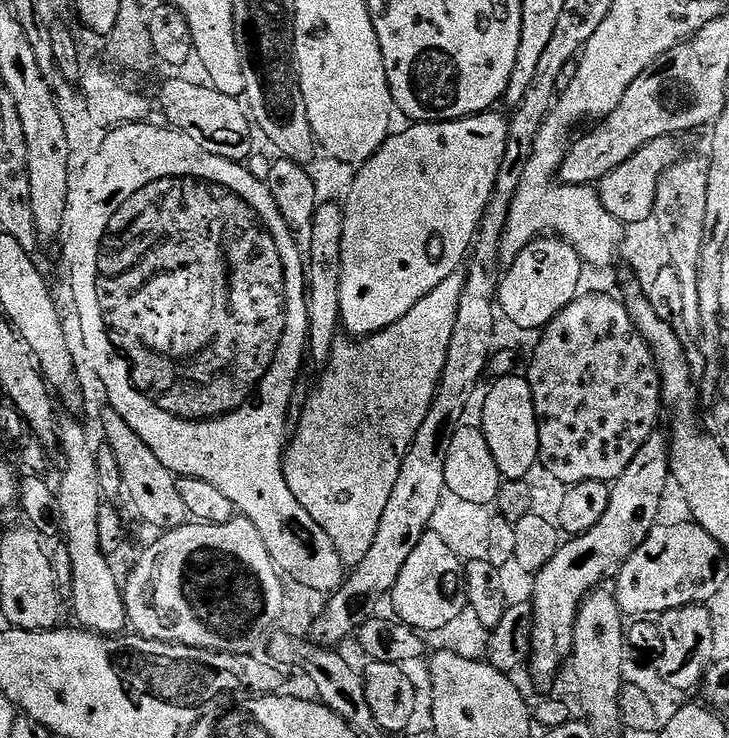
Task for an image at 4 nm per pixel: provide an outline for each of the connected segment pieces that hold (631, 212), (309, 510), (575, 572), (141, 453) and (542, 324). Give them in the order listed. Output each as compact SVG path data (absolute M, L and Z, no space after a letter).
M675 136L654 138L654 142L642 146L633 156L626 158L622 166L606 174L600 181L598 191L602 206L606 206L606 210L610 210L610 214L614 214L614 218L618 218L621 224L631 226L653 217L659 178L668 167L681 159L680 142Z
M463 275L451 276L446 278L446 282L434 286L434 290L430 290L430 294L426 294L426 298L422 298L422 302L418 302L418 306L414 306L414 310L406 314L406 318L394 322L394 326L376 332L372 336L357 339L355 342L349 342L344 338L337 339L332 357L327 364L323 365L324 377L316 388L316 396L309 398L308 405L300 416L300 425L297 426L296 433L294 428L287 441L284 454L284 477L290 486L290 494L294 494L294 498L298 498L302 506L306 506L306 514L310 514L310 518L314 518L314 522L318 522L318 526L322 526L326 534L330 534L330 542L334 542L345 565L354 566L362 562L362 558L366 558L366 554L370 551L370 546L374 546L374 534L378 534L378 524L382 522L382 514L386 514L386 502L390 502L390 490L394 490L394 482L398 482L398 470L402 470L402 462L414 442L414 434L418 434L418 426L426 422L426 414L430 410L432 399L436 397L436 387L440 384L440 375L446 366L446 358L450 350L450 334L454 334L454 322L458 318L458 302L462 302L463 289Z
M657 430L642 442L642 450L630 458L630 466L622 470L620 477L611 485L610 506L606 514L602 514L602 522L594 526L588 532L575 538L568 538L561 543L560 549L542 566L540 572L535 573L532 584L532 655L530 657L530 669L540 680L548 680L560 672L560 667L569 663L572 655L572 643L574 642L574 622L580 603L588 597L588 593L597 591L604 580L604 576L615 578L622 570L626 558L646 542L648 535L656 527L660 516L660 503L664 500L664 491L670 488L670 473L672 470L672 453L670 451L670 436L667 431Z
M111 406L105 407L100 424L104 427L103 443L108 444L114 452L115 461L118 462L121 471L123 491L126 493L126 499L132 503L133 510L150 527L157 528L155 531L160 534L189 523L186 501L182 499L182 494L176 485L178 479L176 473L162 466L158 454L154 454L154 450L150 450L150 446L146 446L146 442L142 442L142 438L138 438L138 434L134 434L130 426L126 426L126 422Z
M545 234L530 242L530 246L526 246L526 250L522 250L522 254L518 254L515 262L507 265L506 271L501 275L499 311L505 319L525 333L542 330L576 299L581 291L580 279L583 278L584 271L586 265L574 246L568 244L567 240L560 239L559 235Z

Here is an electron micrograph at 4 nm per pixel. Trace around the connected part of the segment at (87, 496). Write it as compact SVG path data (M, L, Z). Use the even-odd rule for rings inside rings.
M76 418L68 419L72 420L61 419L58 424L58 448L64 451L64 477L58 485L58 495L63 522L62 539L70 554L72 612L76 615L75 623L83 631L119 637L129 627L128 611L124 605L121 577L116 577L115 570L108 565L109 557L98 542L98 514L102 497L96 453L90 446L88 449L87 430Z

